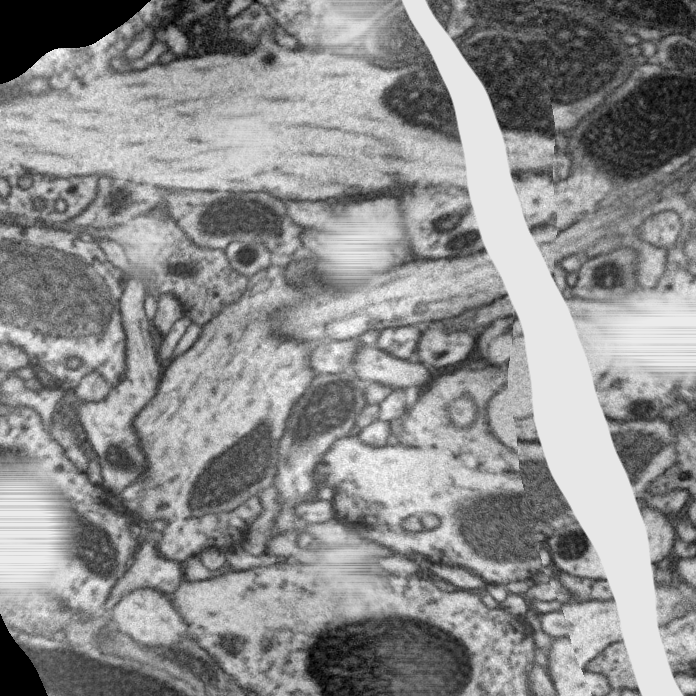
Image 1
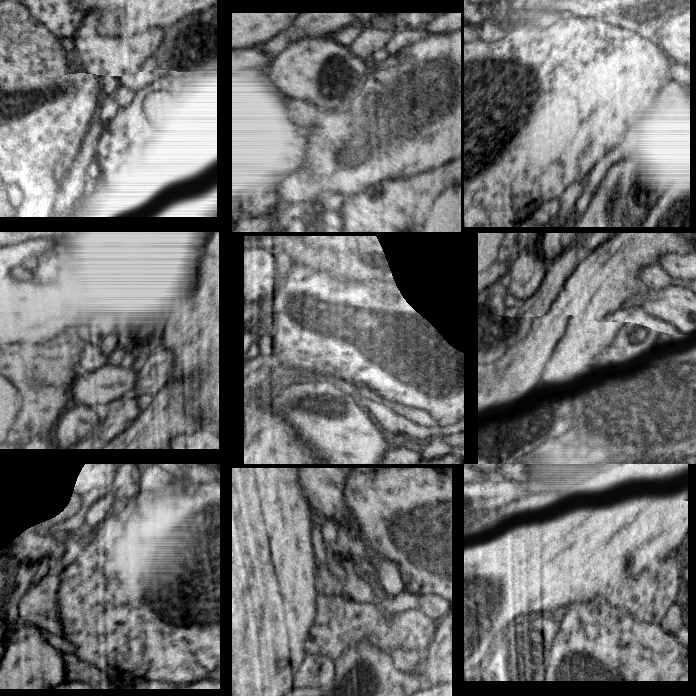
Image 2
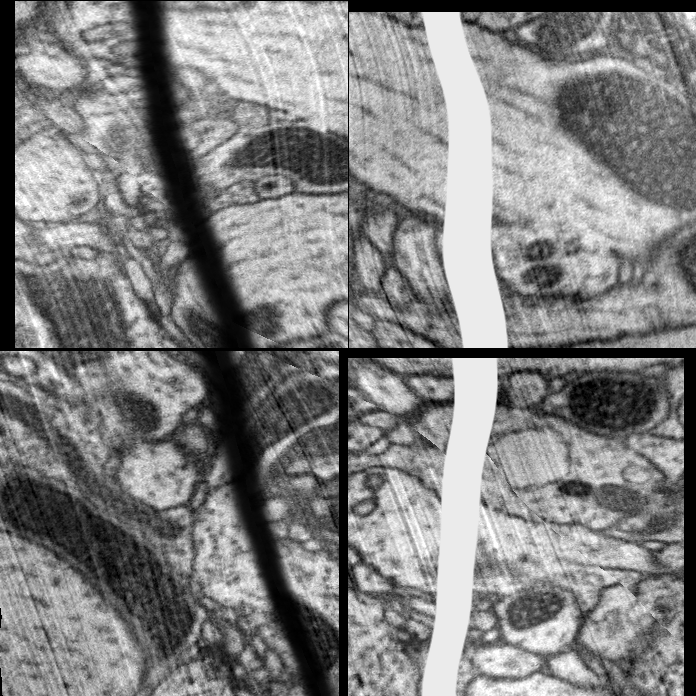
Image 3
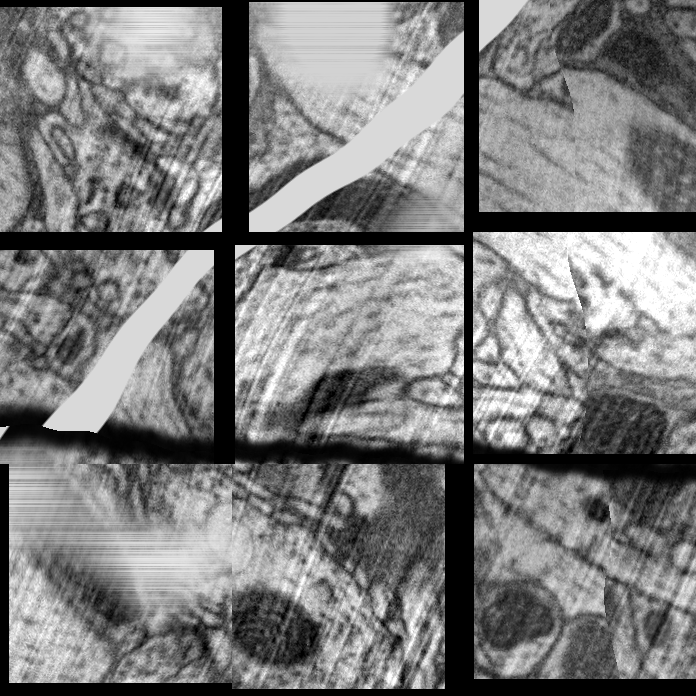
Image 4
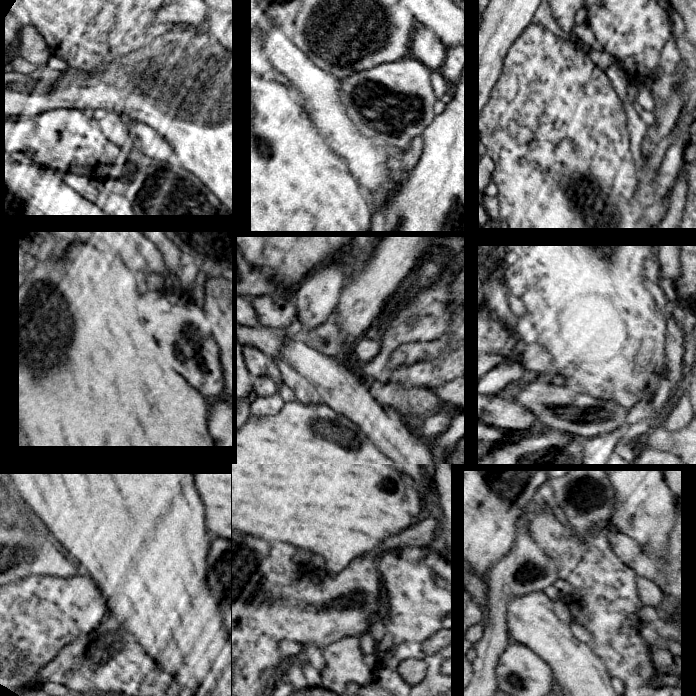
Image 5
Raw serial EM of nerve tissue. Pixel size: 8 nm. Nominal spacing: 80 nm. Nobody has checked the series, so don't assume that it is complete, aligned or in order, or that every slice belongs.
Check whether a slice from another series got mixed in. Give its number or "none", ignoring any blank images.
none

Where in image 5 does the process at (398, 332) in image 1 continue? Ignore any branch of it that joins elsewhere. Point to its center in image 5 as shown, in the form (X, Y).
(257, 362)

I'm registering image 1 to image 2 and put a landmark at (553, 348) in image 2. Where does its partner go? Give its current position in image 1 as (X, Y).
(584, 220)

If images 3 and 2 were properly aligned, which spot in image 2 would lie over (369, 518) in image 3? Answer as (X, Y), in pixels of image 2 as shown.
(26, 281)

